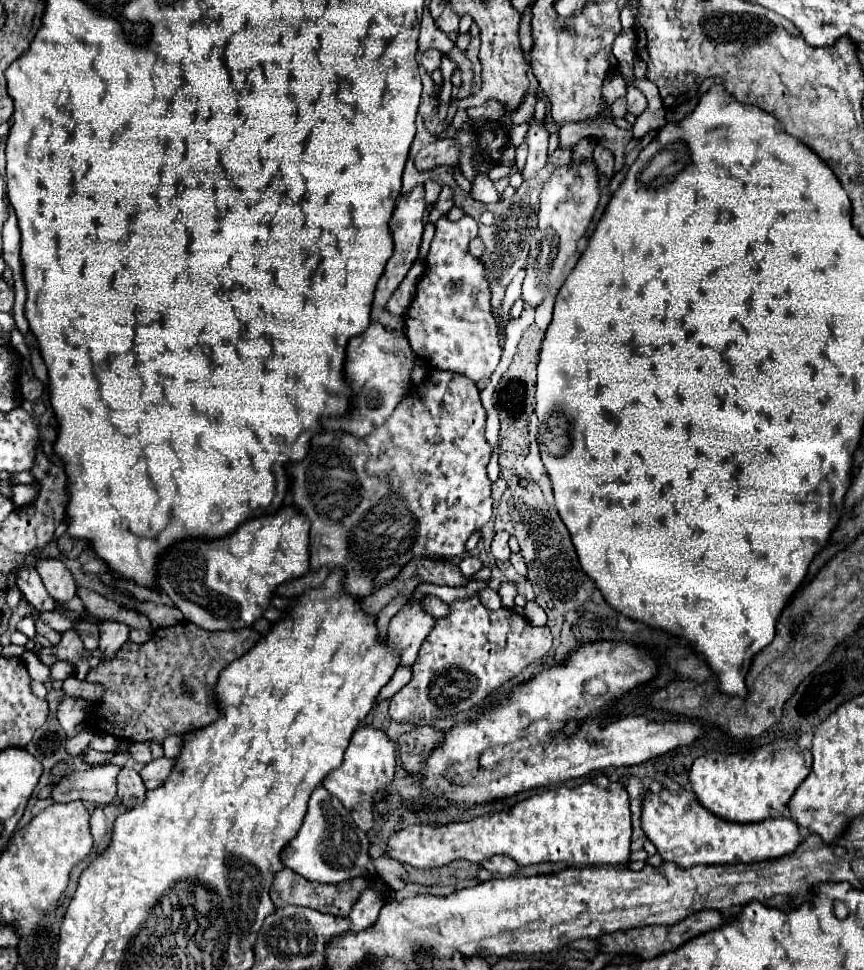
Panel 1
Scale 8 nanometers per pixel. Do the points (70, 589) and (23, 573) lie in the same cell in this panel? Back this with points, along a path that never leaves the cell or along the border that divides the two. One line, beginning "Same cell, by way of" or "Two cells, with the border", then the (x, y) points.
Two cells, with the border (33, 565), (38, 571), (48, 594), (52, 596), (56, 603)

